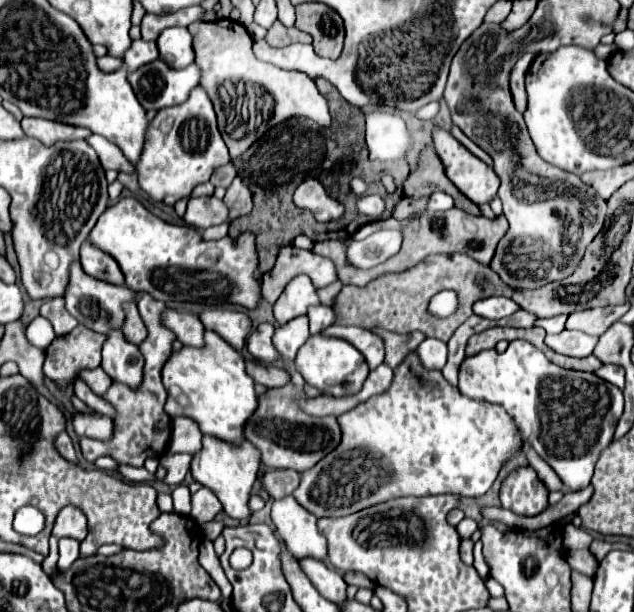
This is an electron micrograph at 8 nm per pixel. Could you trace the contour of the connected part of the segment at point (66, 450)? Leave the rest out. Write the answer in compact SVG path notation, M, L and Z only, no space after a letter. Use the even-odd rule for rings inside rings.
M59 432L59 434L55 436L55 440L57 440L57 442L55 442L55 450L61 452L63 458L67 458L67 460L71 460L71 462L77 464L75 448L73 448L73 442L71 442L71 438L67 436L67 432Z

